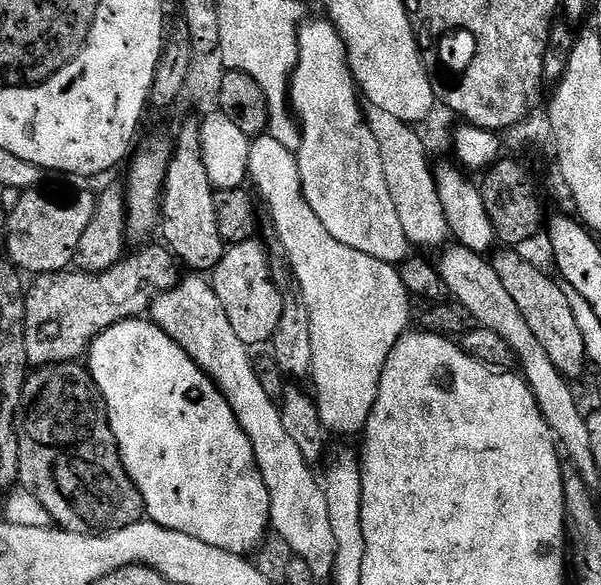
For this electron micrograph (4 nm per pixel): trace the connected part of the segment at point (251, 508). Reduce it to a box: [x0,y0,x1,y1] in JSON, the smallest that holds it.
[86,319,272,555]

